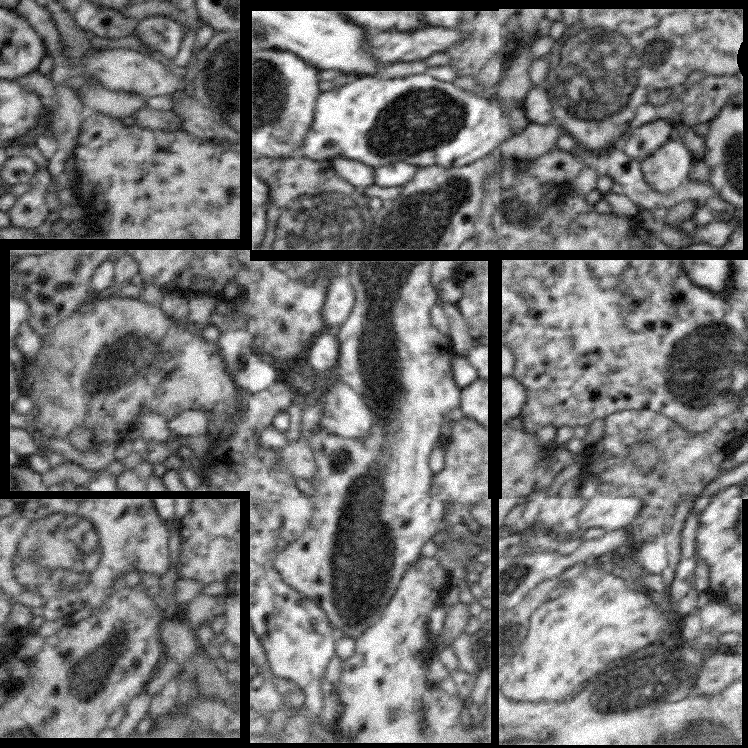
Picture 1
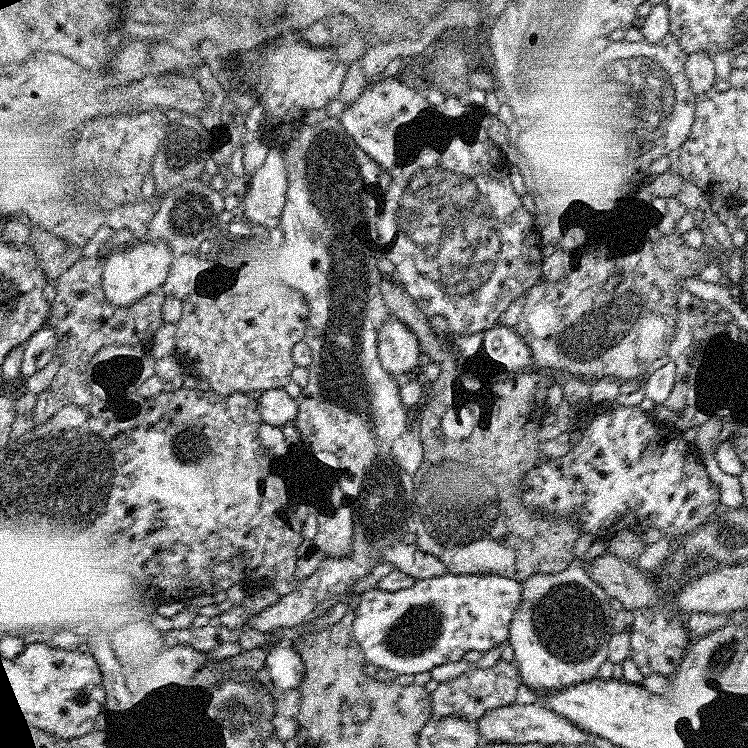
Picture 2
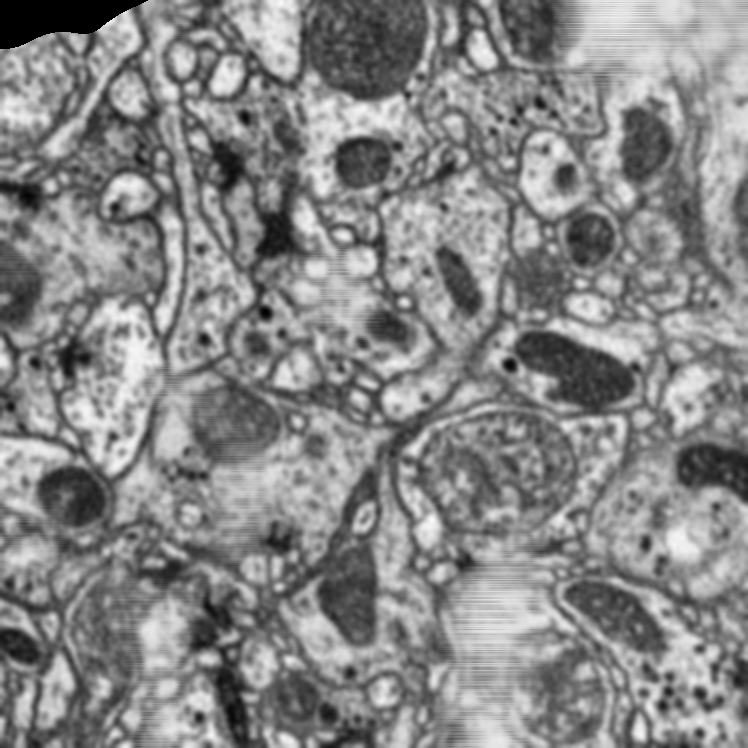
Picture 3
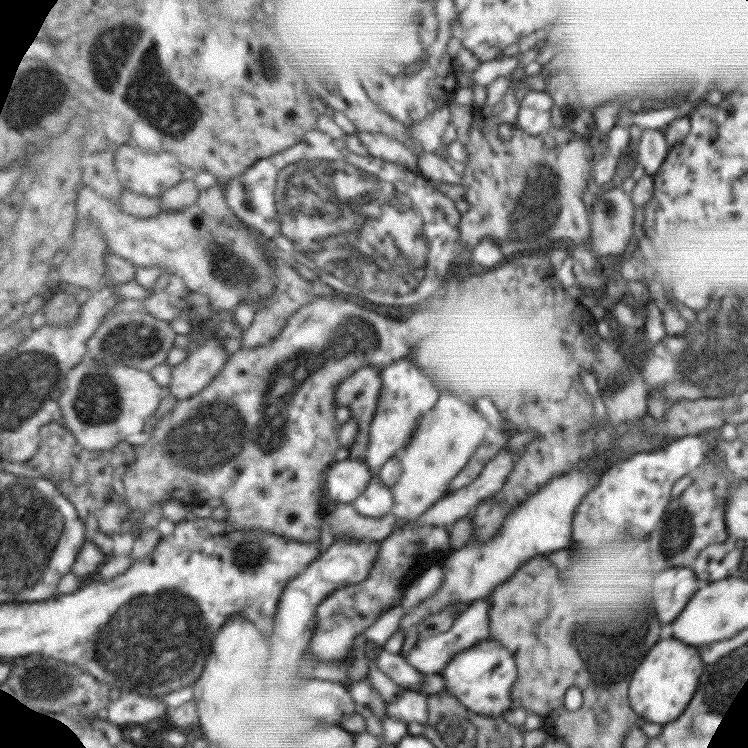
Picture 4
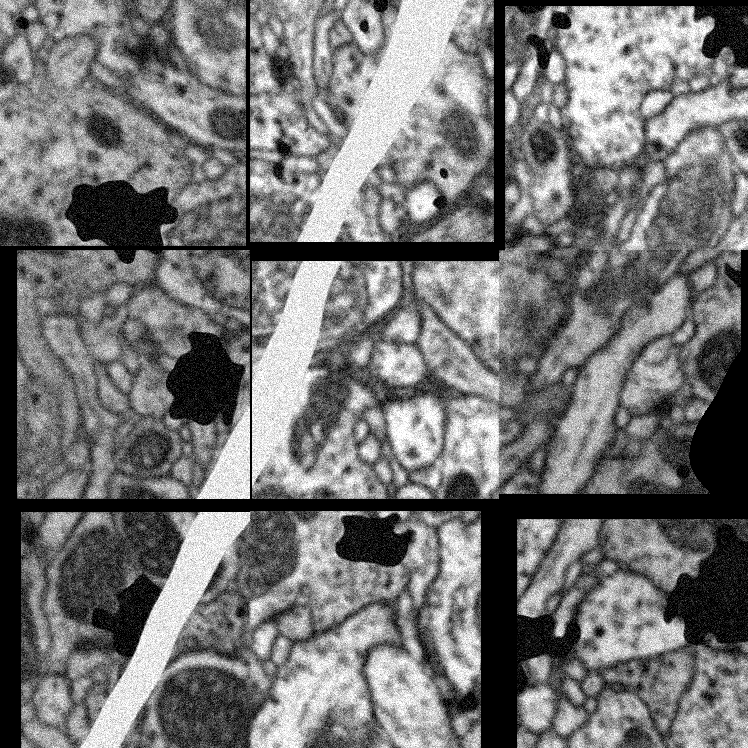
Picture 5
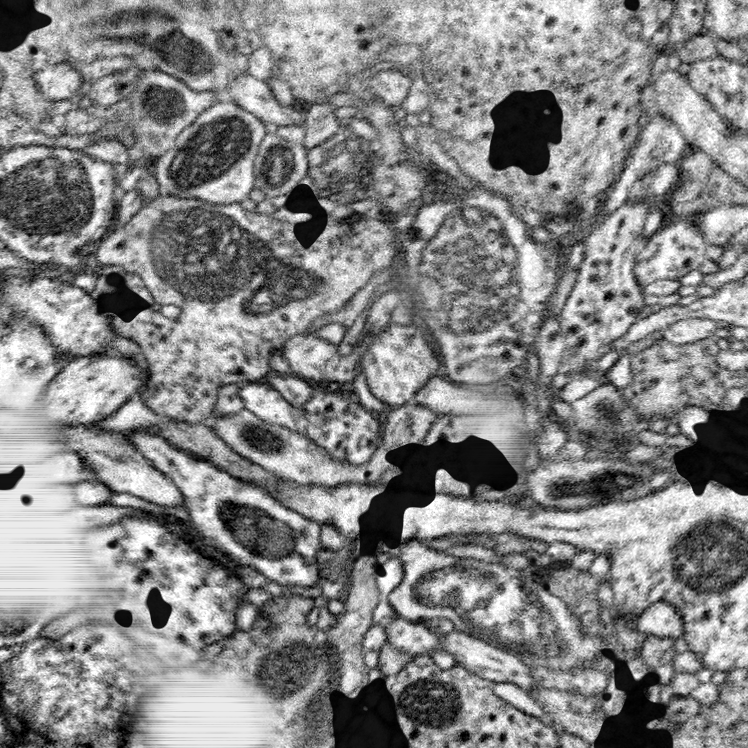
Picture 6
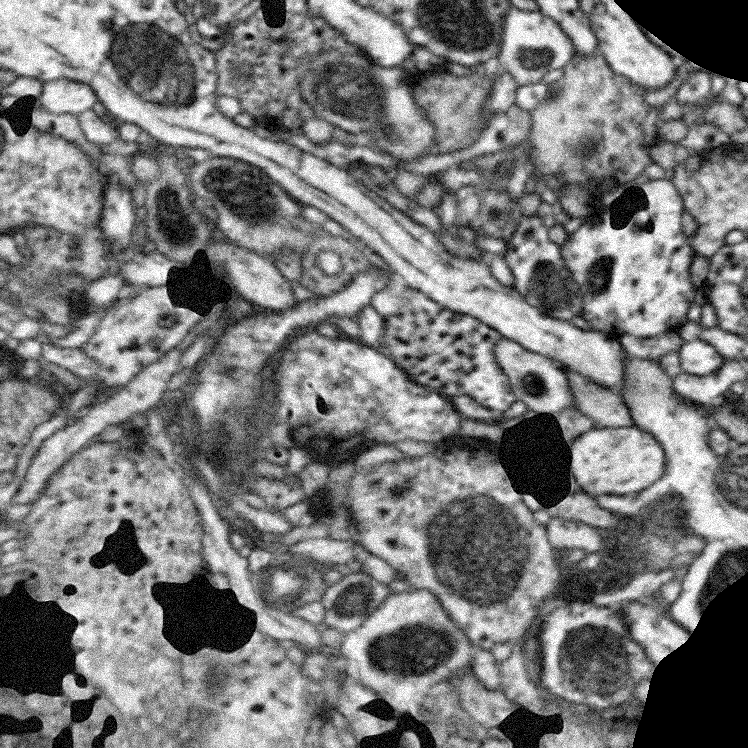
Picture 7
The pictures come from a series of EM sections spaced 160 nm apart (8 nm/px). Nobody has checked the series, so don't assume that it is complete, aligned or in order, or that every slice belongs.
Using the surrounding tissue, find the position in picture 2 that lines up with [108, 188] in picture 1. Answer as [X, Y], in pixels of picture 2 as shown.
[658, 460]

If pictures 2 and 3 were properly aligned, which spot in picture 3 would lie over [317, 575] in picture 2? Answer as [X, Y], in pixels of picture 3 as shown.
[192, 251]

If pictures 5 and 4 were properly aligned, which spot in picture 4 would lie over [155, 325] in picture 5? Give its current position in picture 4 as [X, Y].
[224, 232]

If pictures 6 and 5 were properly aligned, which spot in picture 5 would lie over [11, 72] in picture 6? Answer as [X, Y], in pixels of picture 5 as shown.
[46, 739]

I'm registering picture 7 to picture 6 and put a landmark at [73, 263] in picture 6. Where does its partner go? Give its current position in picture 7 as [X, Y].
[602, 589]

